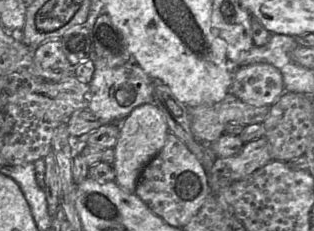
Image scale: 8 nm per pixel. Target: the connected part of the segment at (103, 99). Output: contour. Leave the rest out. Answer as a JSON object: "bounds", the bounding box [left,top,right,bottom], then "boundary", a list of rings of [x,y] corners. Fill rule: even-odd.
{"bounds":[87,59,155,125],"boundary":[[[101,59],[92,60],[95,71],[91,82],[90,100],[87,109],[101,119],[105,125],[121,123],[136,107],[153,102],[155,81],[131,60],[126,64],[110,68]]]}

